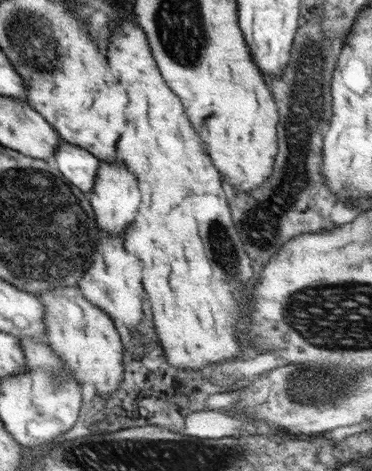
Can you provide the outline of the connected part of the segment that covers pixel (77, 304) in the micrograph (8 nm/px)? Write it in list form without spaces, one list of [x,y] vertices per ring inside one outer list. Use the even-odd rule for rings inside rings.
[[[78,286],[47,290],[37,297],[45,304],[46,333],[49,347],[55,351],[55,355],[59,356],[59,359],[63,360],[63,365],[71,371],[71,375],[78,379],[80,385],[85,383],[94,385],[97,396],[105,400],[111,399],[112,396],[109,396],[109,393],[113,393],[119,387],[119,381],[123,379],[123,347],[121,347],[119,333],[117,333],[110,315],[91,303]]]

